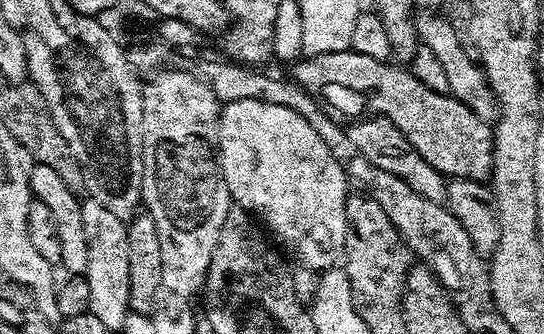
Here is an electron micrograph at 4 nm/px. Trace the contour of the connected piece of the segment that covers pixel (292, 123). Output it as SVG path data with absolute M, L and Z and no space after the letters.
M263 100L233 101L226 104L219 113L217 154L219 167L229 185L229 193L238 206L258 216L269 231L271 226L270 234L284 248L287 246L300 259L298 262L302 266L320 273L336 266L335 258L344 254L347 242L349 179L330 155L321 137L305 120L293 109L267 104Z

